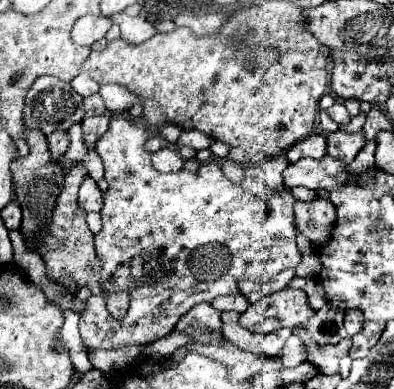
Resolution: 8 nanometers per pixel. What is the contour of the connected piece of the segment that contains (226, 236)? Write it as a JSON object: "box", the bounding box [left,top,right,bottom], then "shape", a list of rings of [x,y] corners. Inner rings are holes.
{"box":[80,111,302,349],"shape":[[[128,111],[124,113],[118,113],[110,119],[110,127],[108,131],[98,139],[96,143],[96,151],[98,155],[102,157],[104,161],[104,169],[106,169],[106,175],[104,179],[108,181],[108,191],[104,191],[104,207],[100,211],[100,217],[102,217],[102,231],[94,235],[94,245],[96,245],[96,255],[98,259],[102,261],[102,273],[100,273],[100,287],[106,291],[106,293],[128,293],[130,295],[130,307],[128,307],[128,313],[122,317],[122,319],[114,319],[108,309],[106,309],[106,295],[92,295],[88,301],[86,301],[86,307],[80,315],[80,335],[82,335],[82,343],[86,347],[96,347],[96,349],[110,349],[110,347],[122,347],[122,345],[146,345],[146,343],[152,343],[164,335],[168,335],[176,321],[186,313],[190,311],[194,305],[198,303],[212,303],[216,297],[220,295],[238,295],[240,289],[236,285],[238,279],[246,277],[246,279],[252,279],[252,281],[258,281],[258,283],[266,283],[270,281],[272,277],[276,277],[282,269],[286,267],[296,267],[302,259],[300,251],[298,251],[298,245],[296,245],[296,231],[294,231],[294,197],[288,189],[282,189],[282,191],[276,191],[276,193],[270,193],[268,197],[258,197],[250,191],[246,191],[242,185],[230,181],[222,169],[216,165],[216,163],[202,163],[200,169],[196,173],[190,173],[190,171],[180,171],[180,173],[160,173],[152,167],[152,153],[144,147],[146,141],[152,137],[152,131],[148,129],[146,123],[140,123],[140,121],[130,121],[130,119],[142,119],[142,117],[132,117]]]}

